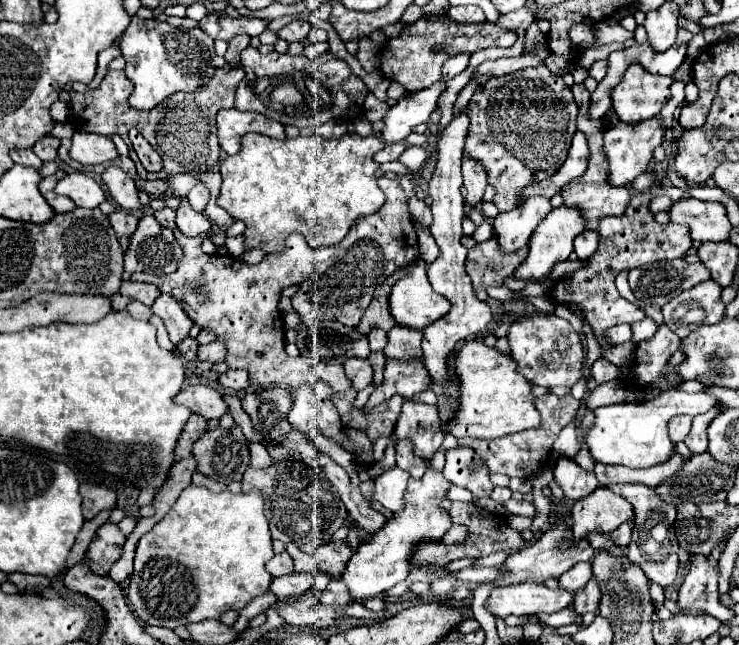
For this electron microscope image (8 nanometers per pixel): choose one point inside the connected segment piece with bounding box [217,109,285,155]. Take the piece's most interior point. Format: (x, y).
(231, 124)

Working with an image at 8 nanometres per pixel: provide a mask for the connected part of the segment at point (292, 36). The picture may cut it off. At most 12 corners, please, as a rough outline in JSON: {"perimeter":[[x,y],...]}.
{"perimeter":[[293,21],[277,35],[287,43],[307,39],[309,21]]}

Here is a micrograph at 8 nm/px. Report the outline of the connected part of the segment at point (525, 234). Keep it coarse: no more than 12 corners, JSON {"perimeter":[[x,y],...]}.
{"perimeter":[[529,197],[499,213],[493,227],[503,253],[523,249],[547,217],[549,199]]}

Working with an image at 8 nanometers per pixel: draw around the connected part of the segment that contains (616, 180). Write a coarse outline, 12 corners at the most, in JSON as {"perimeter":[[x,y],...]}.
{"perimeter":[[659,119],[607,129],[607,181],[631,185],[663,143]]}

